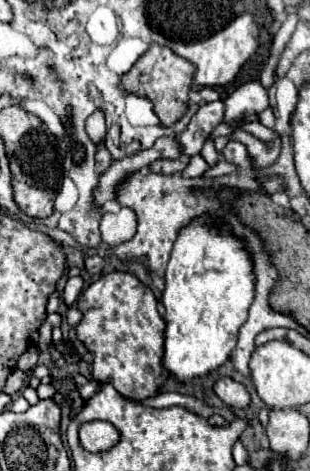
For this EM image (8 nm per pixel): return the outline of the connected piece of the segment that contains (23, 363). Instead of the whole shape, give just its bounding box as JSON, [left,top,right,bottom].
[18,345,38,371]

